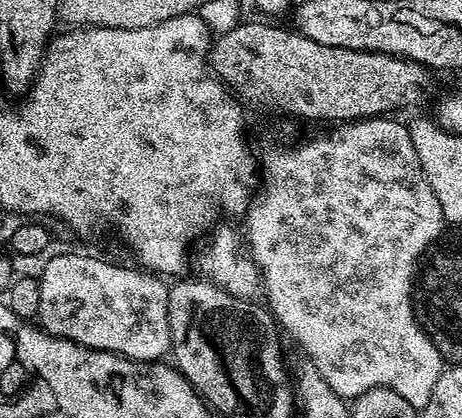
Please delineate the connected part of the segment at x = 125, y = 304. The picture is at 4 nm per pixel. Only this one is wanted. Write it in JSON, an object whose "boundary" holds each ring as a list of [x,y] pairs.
{"boundary":[[[52,255],[44,260],[45,268],[39,274],[37,319],[48,335],[58,335],[61,339],[70,339],[96,351],[114,351],[126,359],[157,361],[170,354],[170,284],[164,278],[136,266],[120,267],[117,263],[108,263],[93,255]]]}

